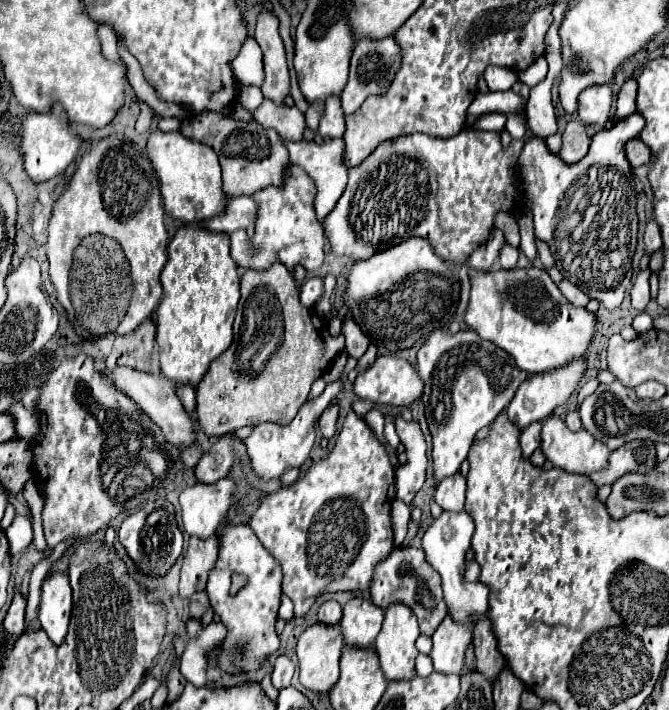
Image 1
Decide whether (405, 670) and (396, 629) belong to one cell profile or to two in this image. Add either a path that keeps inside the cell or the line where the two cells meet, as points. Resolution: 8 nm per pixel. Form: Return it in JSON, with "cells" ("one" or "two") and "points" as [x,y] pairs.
{"cells":"one","points":[[403,663]]}

